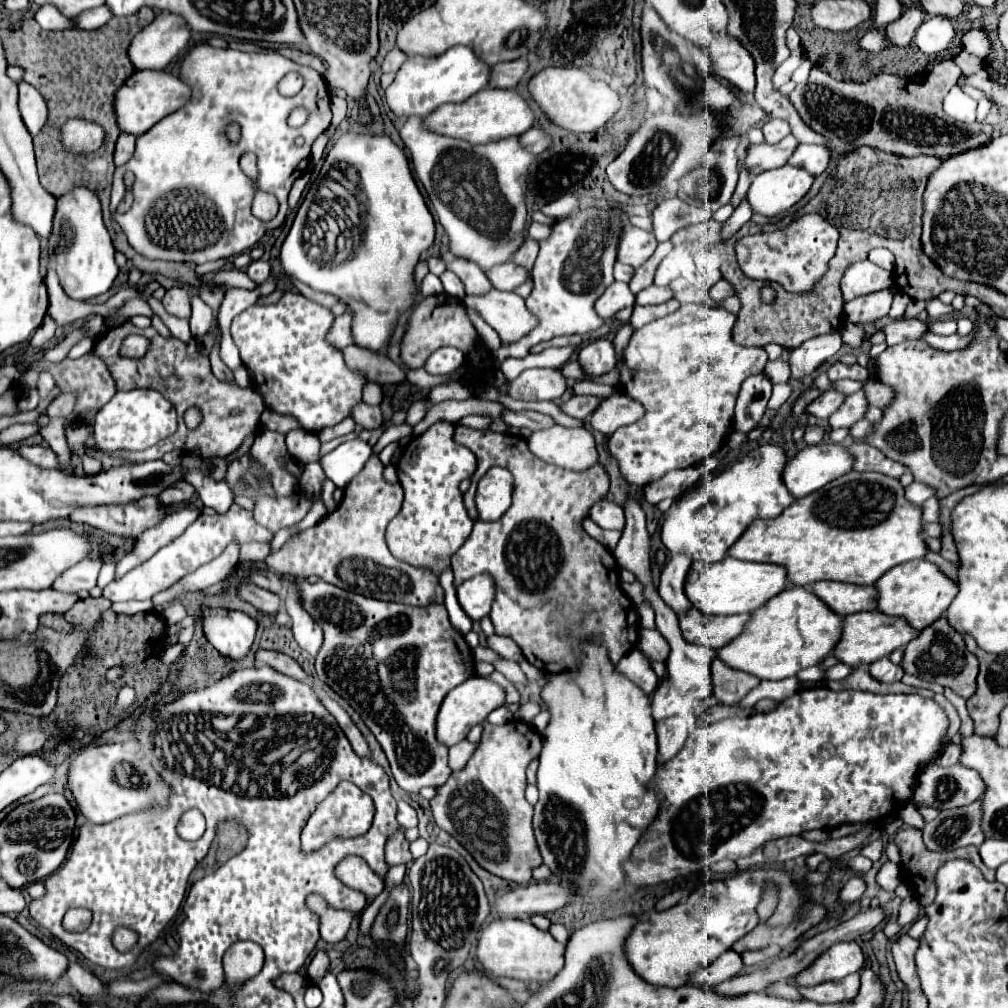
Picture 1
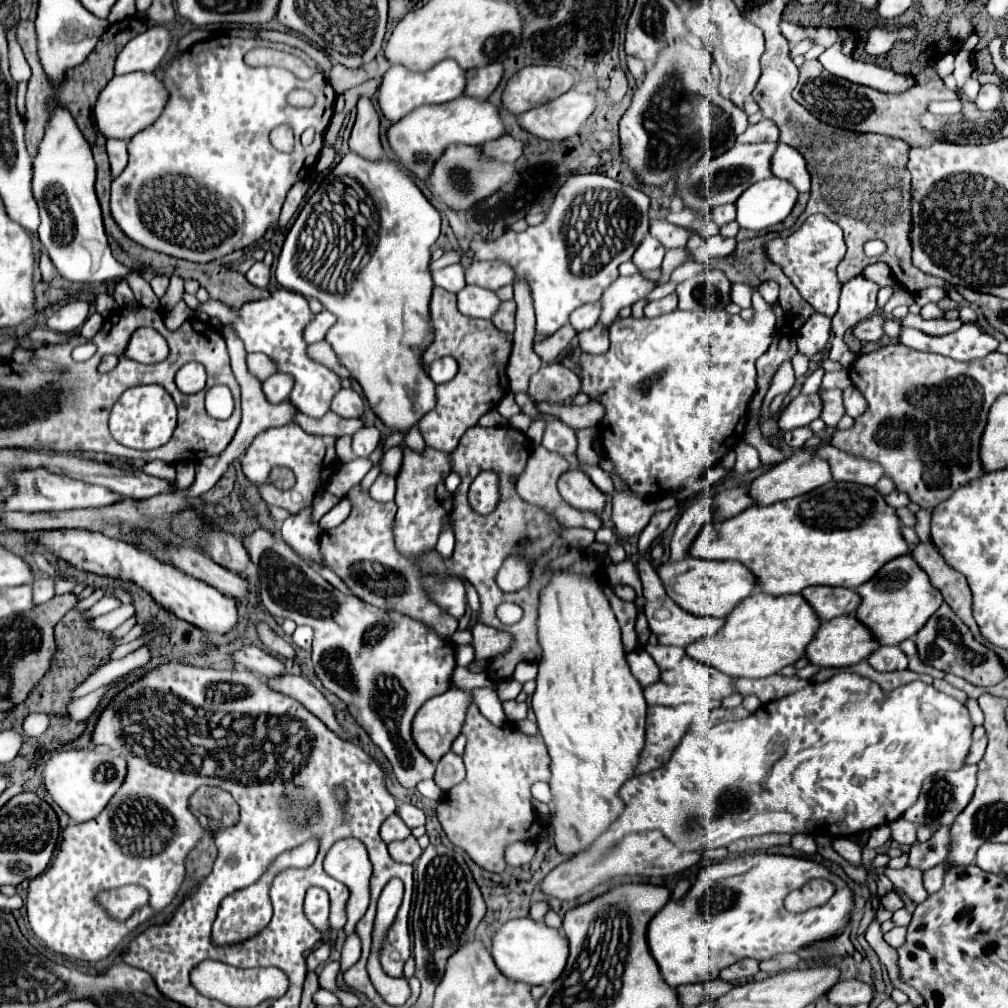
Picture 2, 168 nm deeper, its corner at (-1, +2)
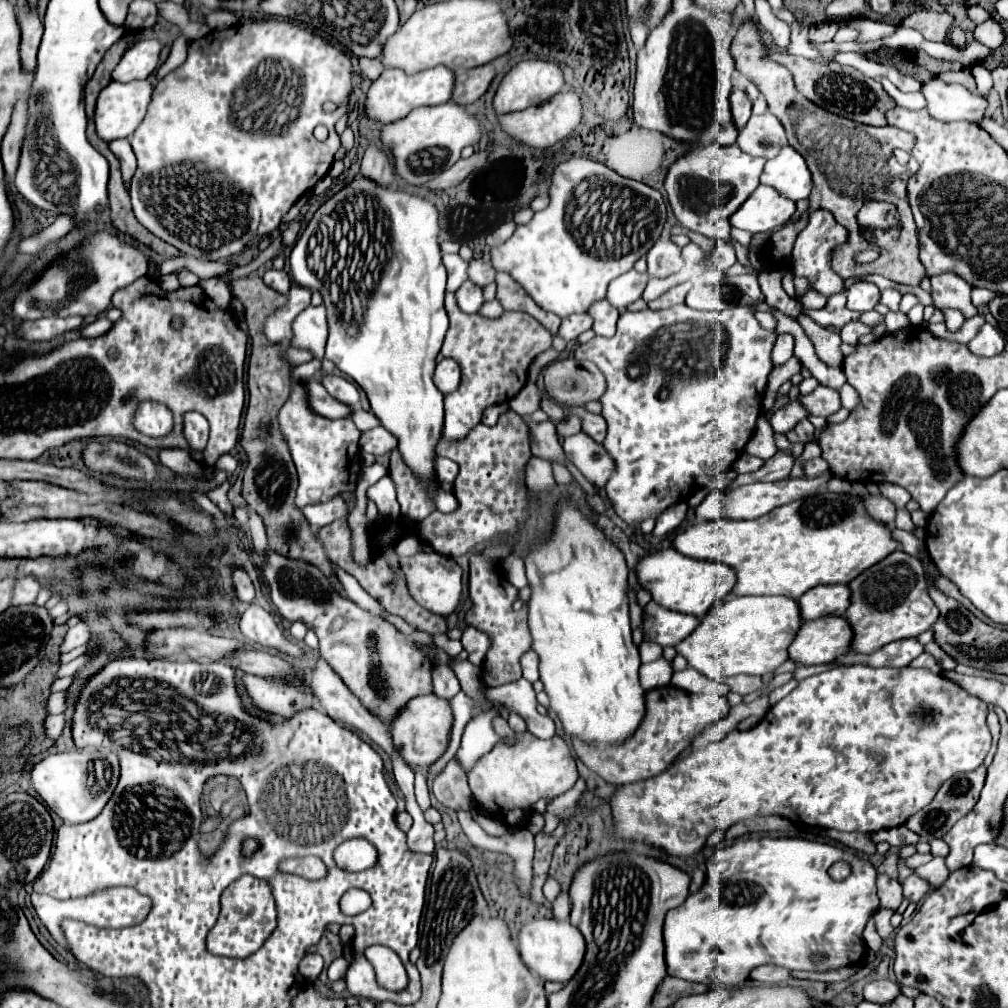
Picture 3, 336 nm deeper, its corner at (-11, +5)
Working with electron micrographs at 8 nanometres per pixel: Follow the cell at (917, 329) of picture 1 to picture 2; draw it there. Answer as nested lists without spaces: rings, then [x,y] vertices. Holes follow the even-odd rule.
[[[874,312],[870,318],[862,320],[860,324],[856,324],[852,328],[852,334],[858,338],[858,340],[866,340],[866,342],[874,342],[878,338],[882,338],[882,322],[884,322],[884,316]]]

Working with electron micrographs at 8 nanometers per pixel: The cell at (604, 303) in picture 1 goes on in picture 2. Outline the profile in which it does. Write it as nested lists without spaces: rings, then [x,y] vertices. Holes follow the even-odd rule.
[[[600,302],[584,304],[570,314],[570,324],[576,332],[582,332],[582,330],[592,328],[592,324],[596,324],[598,316],[600,316]]]

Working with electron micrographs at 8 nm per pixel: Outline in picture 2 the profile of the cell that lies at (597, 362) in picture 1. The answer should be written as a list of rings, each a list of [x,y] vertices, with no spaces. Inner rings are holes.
[[[600,322],[594,324],[592,328],[584,330],[578,334],[580,340],[580,348],[584,352],[592,352],[592,354],[600,354],[604,350],[608,350],[608,326],[602,326]]]

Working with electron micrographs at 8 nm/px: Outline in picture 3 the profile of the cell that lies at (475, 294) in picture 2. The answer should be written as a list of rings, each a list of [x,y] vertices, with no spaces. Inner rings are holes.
[[[466,281],[466,285],[462,285],[462,287],[456,291],[456,301],[458,301],[458,307],[460,307],[464,313],[478,313],[480,307],[484,305],[482,287],[474,285],[472,281]]]

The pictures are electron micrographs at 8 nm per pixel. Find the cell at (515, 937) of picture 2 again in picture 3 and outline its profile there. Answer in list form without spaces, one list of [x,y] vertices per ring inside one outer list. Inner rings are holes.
[[[534,919],[522,925],[518,933],[518,953],[522,961],[528,965],[530,971],[534,971],[534,975],[542,977],[544,981],[570,981],[582,963],[584,951],[584,937],[570,921]]]

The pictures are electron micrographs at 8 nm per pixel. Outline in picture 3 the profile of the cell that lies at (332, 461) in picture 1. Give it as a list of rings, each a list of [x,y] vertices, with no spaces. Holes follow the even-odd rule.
[[[382,425],[362,433],[362,437],[360,437],[360,449],[366,453],[372,453],[376,457],[390,453],[392,449],[396,449],[396,445],[398,445],[396,437],[390,431],[386,431]]]

